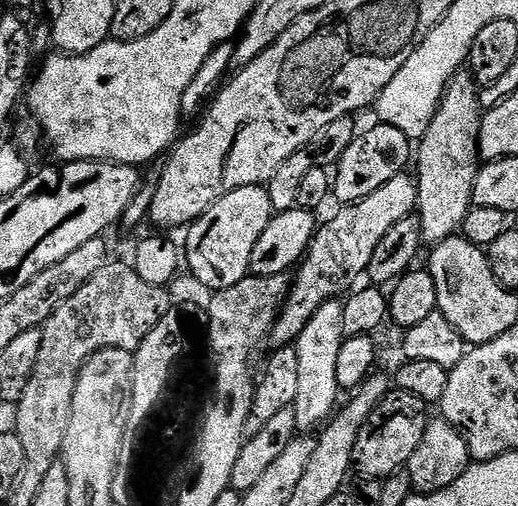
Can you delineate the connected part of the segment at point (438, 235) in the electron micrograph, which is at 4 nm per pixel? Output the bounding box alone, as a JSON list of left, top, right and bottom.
[415,73,482,245]

